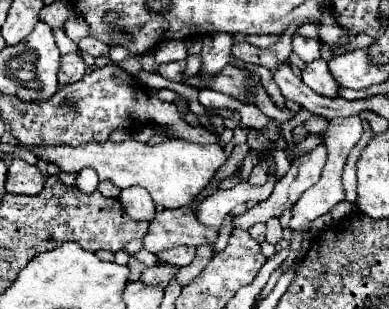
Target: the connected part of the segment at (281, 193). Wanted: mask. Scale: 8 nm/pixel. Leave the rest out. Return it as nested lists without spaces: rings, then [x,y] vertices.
[[[324,144],[316,146],[306,156],[294,160],[290,170],[286,172],[286,176],[276,182],[272,196],[260,204],[256,204],[242,216],[236,216],[234,226],[248,230],[256,222],[266,222],[272,216],[280,216],[284,212],[284,208],[292,206],[302,196],[304,190],[308,190],[312,184],[318,182],[324,162],[326,162],[326,146]]]

